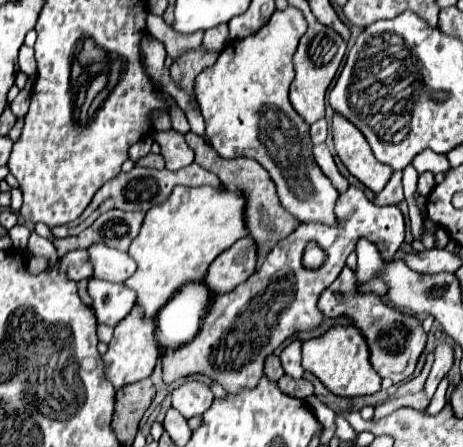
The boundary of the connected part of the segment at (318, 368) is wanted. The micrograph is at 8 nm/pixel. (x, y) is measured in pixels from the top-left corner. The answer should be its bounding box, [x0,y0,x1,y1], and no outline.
[301,327,381,397]

